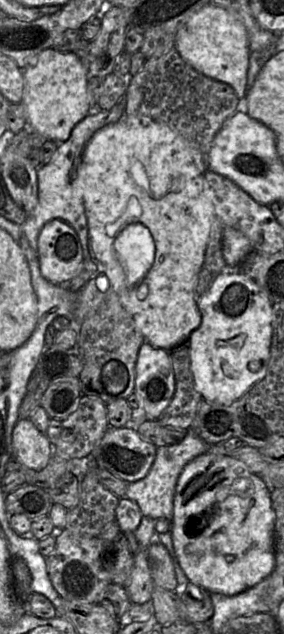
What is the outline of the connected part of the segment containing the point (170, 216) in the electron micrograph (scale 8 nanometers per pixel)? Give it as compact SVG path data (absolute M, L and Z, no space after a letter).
M125 96L109 110L93 110L81 120L72 130L70 137L58 143L58 148L48 164L39 166L37 173L37 204L34 210L26 215L20 225L21 236L29 242L33 249L37 249L38 235L43 225L52 220L59 219L68 223L77 233L83 253L83 261L92 259L100 261L106 268L106 276L109 278L113 290L119 296L122 306L132 316L136 326L154 347L171 351L181 344L186 344L191 333L201 324L202 317L197 306L196 284L198 275L204 267L205 251L210 235L210 230L216 219L212 193L208 183L192 158L190 150L184 139L167 126L159 126L150 118L136 118L125 115Z

